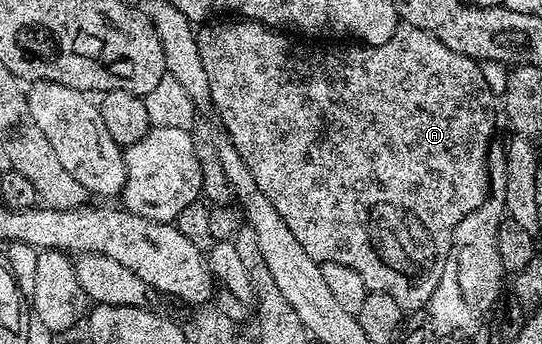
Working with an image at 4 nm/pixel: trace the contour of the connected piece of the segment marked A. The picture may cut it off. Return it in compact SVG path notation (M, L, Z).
M239 17L231 21L235 23L215 22L219 21L211 21L206 25L200 26L195 36L197 45L201 49L201 63L205 65L205 73L209 73L209 87L211 89L210 106L212 108L215 107L219 113L220 118L218 117L218 120L221 122L226 136L234 144L237 151L241 153L245 165L249 165L249 171L253 173L253 177L257 181L261 193L265 193L265 197L269 197L269 201L273 201L273 209L277 209L277 213L281 213L281 221L285 221L285 225L289 225L290 231L293 232L293 237L297 237L297 241L301 241L305 253L309 253L309 257L316 259L319 264L336 262L337 265L345 265L349 269L356 270L364 279L368 291L389 293L389 297L393 297L393 301L397 301L397 305L401 305L404 312L410 313L426 308L427 302L433 297L433 289L437 289L437 281L441 281L441 269L445 269L445 261L451 252L453 229L457 229L457 225L461 225L461 221L466 215L473 213L473 209L477 209L486 201L491 190L491 176L487 174L487 154L491 152L493 146L493 140L491 138L495 135L496 96L492 92L489 80L483 75L480 60L471 59L468 55L462 55L453 49L449 49L449 45L441 42L432 31L426 31L421 27L414 27L412 23L400 22L399 26L395 28L393 37L389 37L389 41L385 41L381 45L373 45L372 43L364 45L359 41L347 41L342 44L344 47L318 47L315 44L318 42L300 41L298 38L292 37L282 30L274 27L266 27L264 23L258 23L255 19Z

